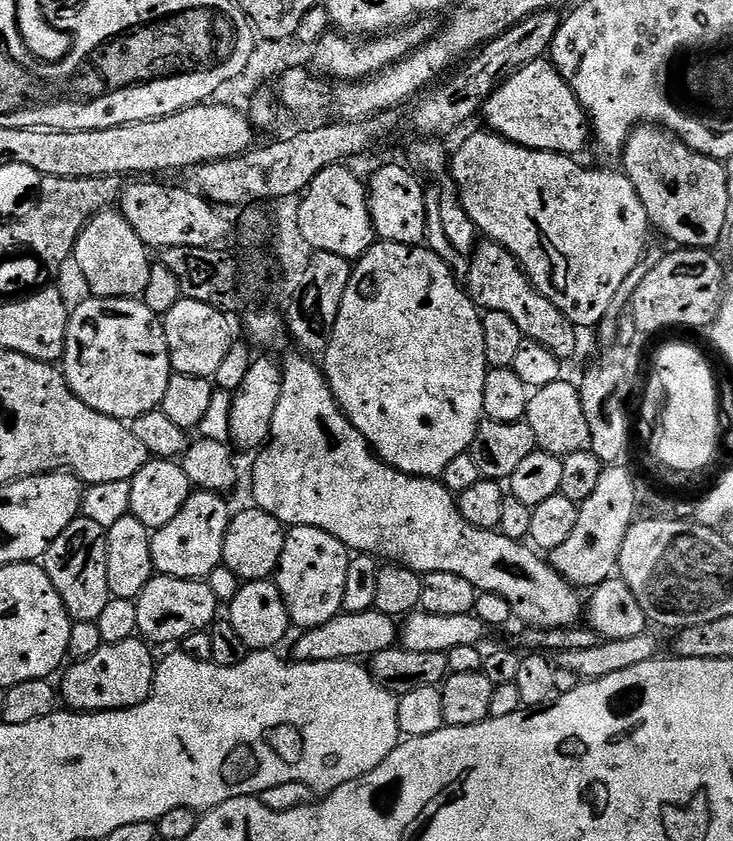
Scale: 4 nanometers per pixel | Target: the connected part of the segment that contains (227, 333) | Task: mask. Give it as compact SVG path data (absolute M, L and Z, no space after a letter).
M181 299L169 312L163 313L162 323L166 334L166 346L175 374L190 374L194 378L214 378L218 366L226 358L234 342L229 313L210 306L206 302Z

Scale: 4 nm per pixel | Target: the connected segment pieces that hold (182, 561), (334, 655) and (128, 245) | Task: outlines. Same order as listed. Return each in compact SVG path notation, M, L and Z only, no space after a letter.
M193 491L176 517L152 532L152 566L159 575L204 580L214 569L221 567L226 530L234 515L224 500L227 499L218 492Z
M343 611L340 615L330 618L320 628L310 628L299 633L292 652L299 663L334 662L350 660L364 662L369 658L382 654L382 650L390 650L398 644L398 624L395 619L378 611L350 614Z
M105 210L93 216L76 240L73 259L77 260L80 272L94 298L98 297L126 297L135 299L141 297L150 283L152 273L152 258L150 250L134 232L126 218L118 210Z

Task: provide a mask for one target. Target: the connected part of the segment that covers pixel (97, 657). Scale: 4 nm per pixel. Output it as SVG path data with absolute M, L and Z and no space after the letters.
M133 638L117 644L104 644L90 658L75 661L68 673L63 673L64 681L59 681L58 692L73 712L121 712L127 708L146 702L152 695L152 684L156 681L157 661L152 660L153 649L143 639Z

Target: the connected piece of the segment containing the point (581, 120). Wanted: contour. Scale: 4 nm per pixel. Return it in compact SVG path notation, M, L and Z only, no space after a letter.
M541 58L530 62L525 68L518 69L514 75L496 89L496 93L484 103L482 120L487 127L502 138L514 142L518 146L526 146L543 152L559 152L561 154L577 154L590 140L590 125L583 106L578 102L574 90L570 90L562 74L547 59Z

